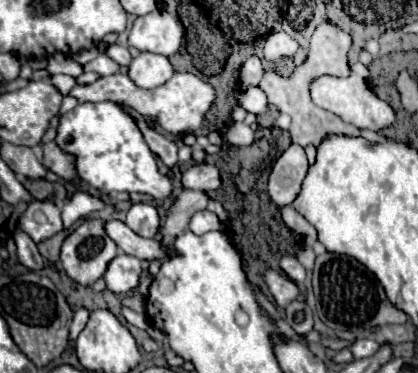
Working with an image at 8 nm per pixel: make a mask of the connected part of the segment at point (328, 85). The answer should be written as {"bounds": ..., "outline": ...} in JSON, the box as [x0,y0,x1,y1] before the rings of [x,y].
{"bounds":[310,62,396,132],"outline":[[[356,62],[352,68],[352,74],[348,78],[332,78],[332,76],[322,76],[318,80],[312,82],[310,86],[310,94],[316,106],[330,110],[332,114],[340,116],[344,122],[354,124],[360,130],[374,130],[380,132],[388,126],[392,126],[396,122],[396,112],[392,110],[392,106],[384,100],[380,100],[374,90],[368,86],[368,68],[360,62]]]}

